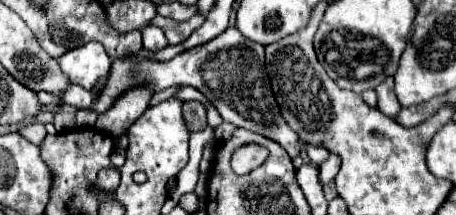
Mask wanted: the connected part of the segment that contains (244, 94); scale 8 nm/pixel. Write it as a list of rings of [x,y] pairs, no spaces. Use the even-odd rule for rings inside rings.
[[[226,28],[218,38],[186,50],[166,62],[134,58],[134,54],[114,58],[112,68],[106,76],[106,84],[92,102],[92,110],[102,114],[102,110],[106,110],[106,106],[110,106],[110,102],[118,98],[122,90],[126,90],[126,86],[134,86],[134,82],[150,82],[150,86],[154,86],[154,92],[166,90],[170,86],[192,86],[212,102],[224,122],[232,122],[240,128],[276,140],[280,146],[284,146],[284,150],[288,150],[290,158],[300,154],[298,134],[286,124],[274,100],[270,78],[266,74],[264,46],[250,42],[236,28]]]

